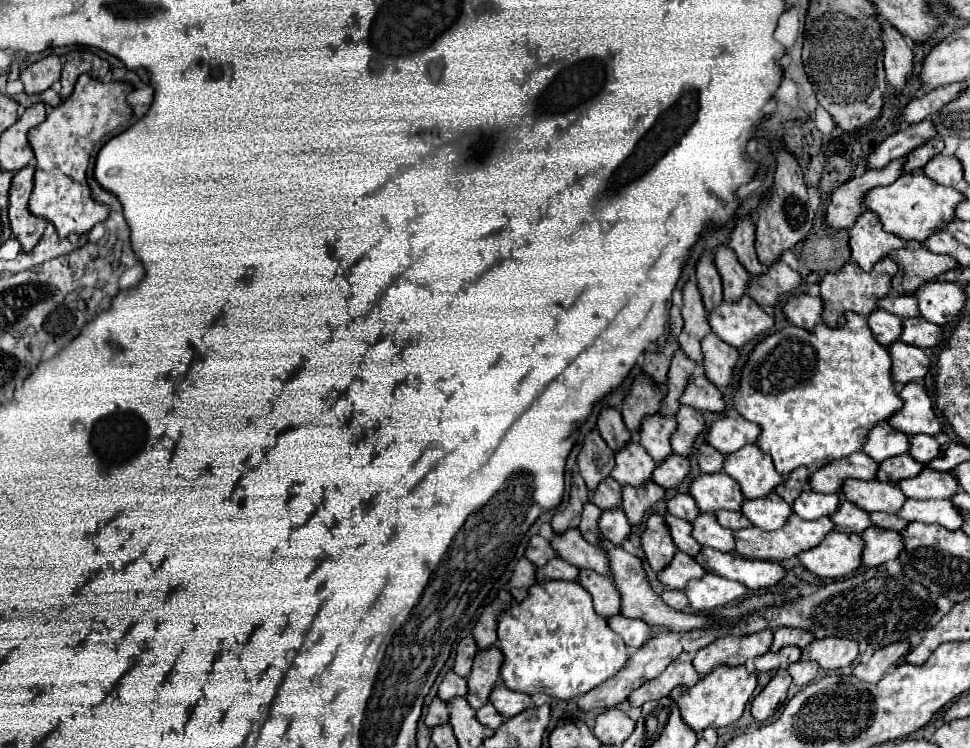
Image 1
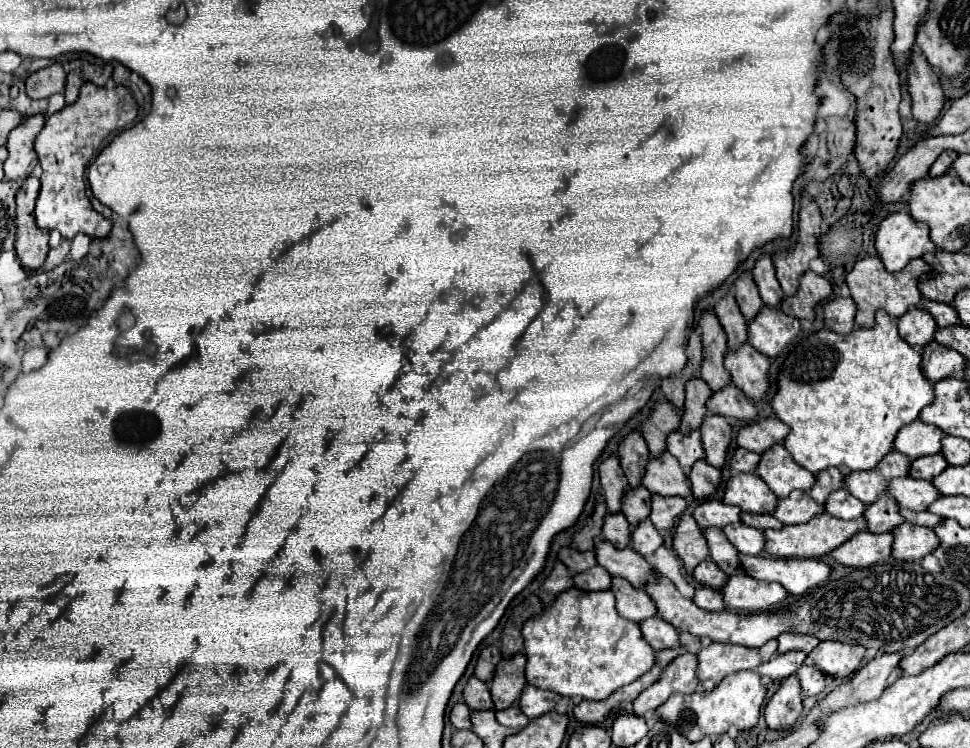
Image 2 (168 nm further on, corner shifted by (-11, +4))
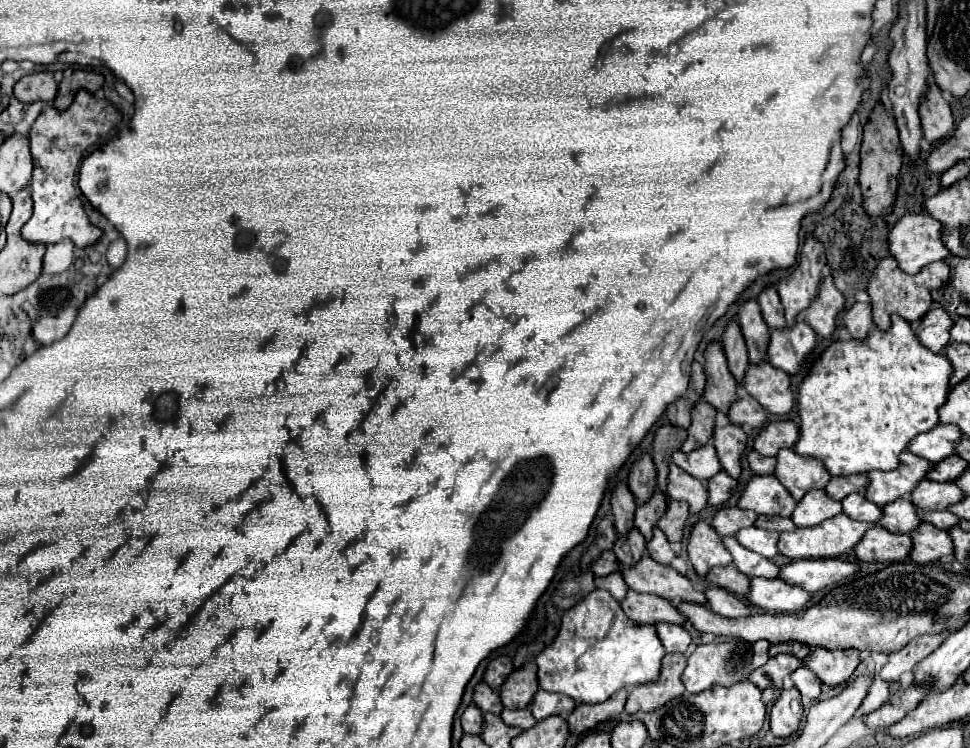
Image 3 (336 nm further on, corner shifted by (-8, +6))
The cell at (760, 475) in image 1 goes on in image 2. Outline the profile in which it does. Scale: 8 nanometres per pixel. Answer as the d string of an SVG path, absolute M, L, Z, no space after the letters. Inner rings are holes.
M774 444L766 452L762 452L760 464L754 472L778 498L788 496L792 490L810 490L810 486L814 484L814 474L800 468L782 444Z

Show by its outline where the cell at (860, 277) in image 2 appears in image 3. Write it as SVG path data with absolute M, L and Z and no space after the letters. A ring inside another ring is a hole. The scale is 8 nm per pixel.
M885 258L877 264L871 280L869 280L869 286L867 286L867 292L871 296L871 302L873 302L873 318L875 318L875 326L879 330L889 330L891 328L891 314L901 314L907 322L915 324L915 322L921 322L923 316L929 312L931 304L933 304L933 298L931 298L931 292L941 288L949 278L949 266L947 262L935 262L933 266L927 266L925 270L921 270L921 274L915 274L915 276L909 276L905 274L897 260L895 258Z

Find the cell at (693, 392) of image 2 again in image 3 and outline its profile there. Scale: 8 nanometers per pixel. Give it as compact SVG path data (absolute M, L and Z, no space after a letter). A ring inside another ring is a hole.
M697 402L695 408L693 408L693 414L691 414L691 428L687 430L689 432L689 438L685 442L685 446L681 448L685 454L691 454L693 450L705 446L707 442L711 442L713 438L713 428L715 428L715 408L709 406L707 402Z

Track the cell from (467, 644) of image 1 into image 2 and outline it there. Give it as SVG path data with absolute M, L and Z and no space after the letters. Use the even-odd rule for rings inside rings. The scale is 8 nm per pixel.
M484 646L484 648L480 650L478 660L476 660L476 666L474 666L476 678L480 678L482 682L490 682L498 660L502 660L500 650L498 650L496 646Z

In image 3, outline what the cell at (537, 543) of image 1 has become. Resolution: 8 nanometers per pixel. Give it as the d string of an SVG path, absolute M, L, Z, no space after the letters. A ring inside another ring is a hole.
M603 552L601 558L591 564L591 570L595 576L607 576L613 572L613 568L617 570L617 562L611 560L611 552Z

